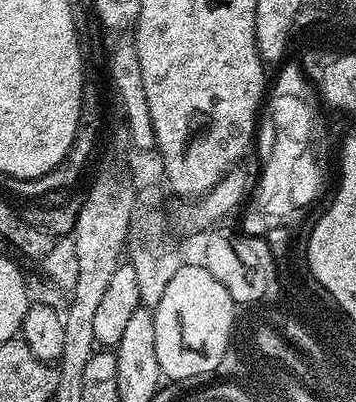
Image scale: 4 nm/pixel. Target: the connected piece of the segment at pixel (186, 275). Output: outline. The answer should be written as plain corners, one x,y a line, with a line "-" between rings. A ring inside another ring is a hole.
183,263
176,275
172,275
163,298
152,312
156,327
156,359
160,359
163,378
186,381
189,377
202,377
221,366
223,345
226,345
226,336
230,330
231,295
224,291
224,283
220,283
216,275
206,269
205,264

